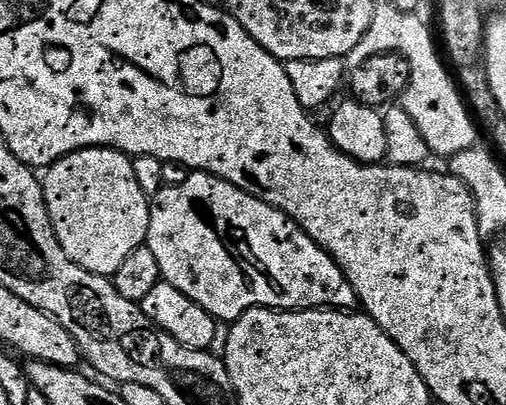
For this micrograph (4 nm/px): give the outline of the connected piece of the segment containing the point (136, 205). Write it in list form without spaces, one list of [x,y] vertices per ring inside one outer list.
[[[115,148],[71,152],[43,173],[42,183],[54,234],[78,266],[112,278],[134,250],[145,247],[152,213],[150,200],[134,178],[132,160],[123,152]]]

